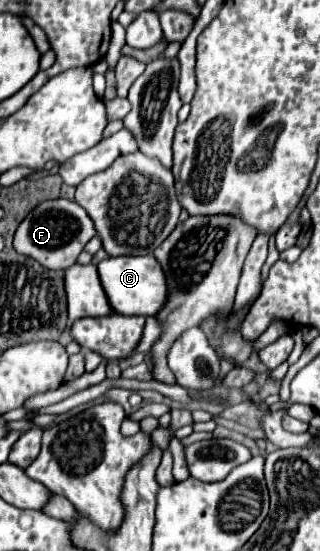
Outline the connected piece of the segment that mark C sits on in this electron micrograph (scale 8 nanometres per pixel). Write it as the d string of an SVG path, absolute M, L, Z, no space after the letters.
M153 254L145 256L113 256L99 266L99 278L111 300L111 306L125 316L155 316L165 306L169 290L165 272Z

